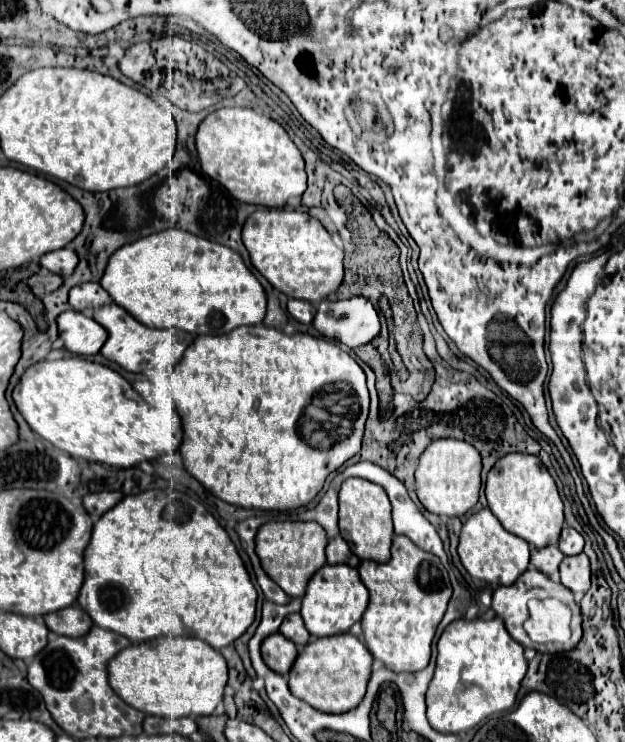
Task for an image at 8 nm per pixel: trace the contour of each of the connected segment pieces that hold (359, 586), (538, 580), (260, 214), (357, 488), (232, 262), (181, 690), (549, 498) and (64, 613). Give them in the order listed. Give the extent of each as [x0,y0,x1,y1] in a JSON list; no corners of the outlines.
[[301,564,369,638],[491,568,583,652],[243,210,343,302],[339,478,393,564],[101,228,267,334],[107,636,227,718],[485,454,565,548],[45,604,93,638]]

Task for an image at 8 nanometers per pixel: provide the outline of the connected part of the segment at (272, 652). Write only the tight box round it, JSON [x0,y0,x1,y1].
[261,634,299,676]

